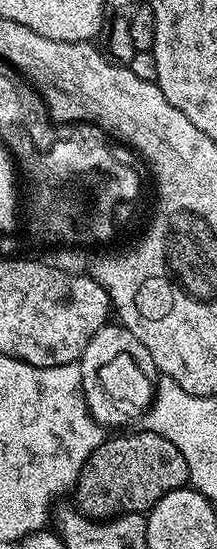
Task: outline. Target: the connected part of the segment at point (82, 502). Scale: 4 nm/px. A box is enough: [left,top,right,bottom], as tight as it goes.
[73,429,188,521]

